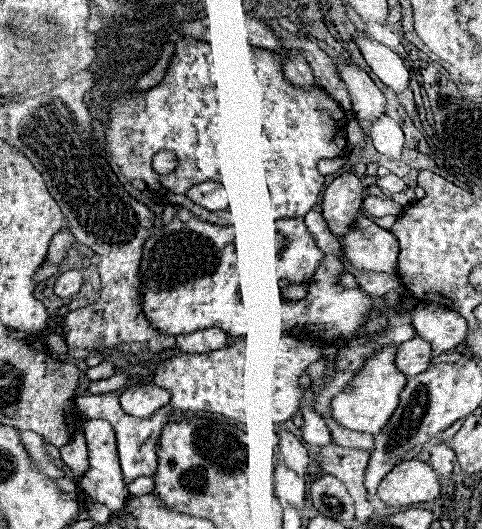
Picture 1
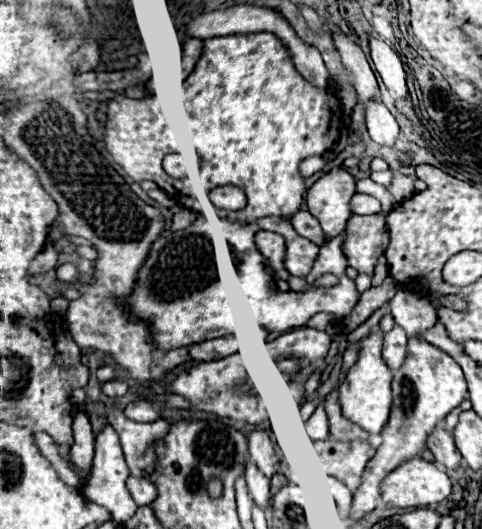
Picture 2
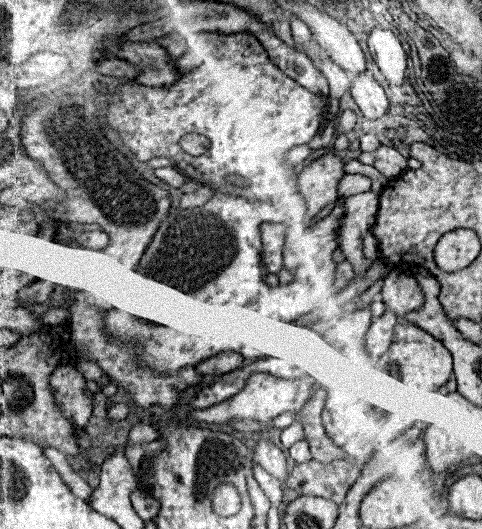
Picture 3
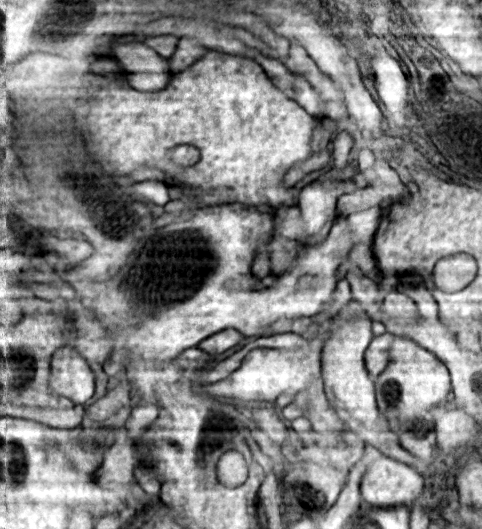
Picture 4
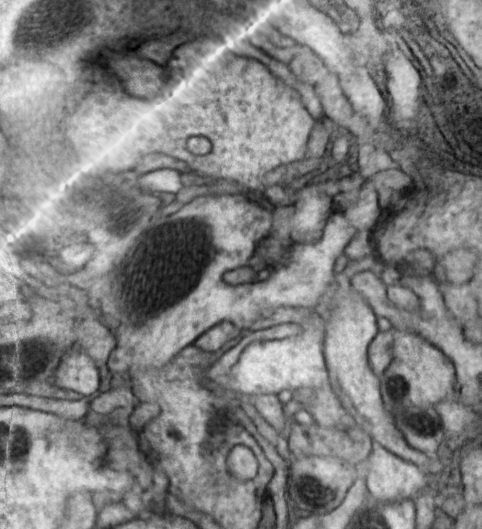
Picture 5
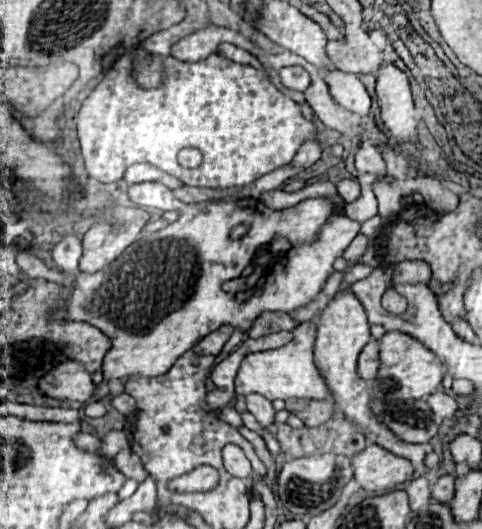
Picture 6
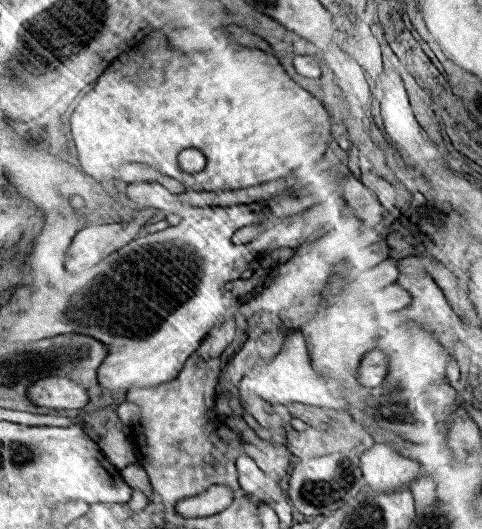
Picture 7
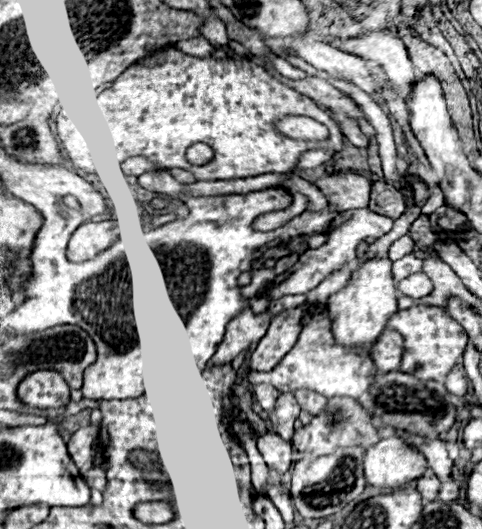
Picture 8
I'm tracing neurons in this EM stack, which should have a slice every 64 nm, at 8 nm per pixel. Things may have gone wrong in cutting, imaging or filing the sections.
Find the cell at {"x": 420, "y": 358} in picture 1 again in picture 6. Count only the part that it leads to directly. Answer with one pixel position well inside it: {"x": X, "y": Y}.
{"x": 370, "y": 363}

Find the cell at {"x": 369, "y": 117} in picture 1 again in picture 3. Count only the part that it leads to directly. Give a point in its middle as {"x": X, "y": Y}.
{"x": 343, "y": 47}

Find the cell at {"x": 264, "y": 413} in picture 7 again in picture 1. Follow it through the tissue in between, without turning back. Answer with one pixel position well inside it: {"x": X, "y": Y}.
{"x": 293, "y": 450}

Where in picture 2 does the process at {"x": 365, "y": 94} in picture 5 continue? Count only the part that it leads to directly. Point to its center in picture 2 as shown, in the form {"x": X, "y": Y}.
{"x": 383, "y": 127}

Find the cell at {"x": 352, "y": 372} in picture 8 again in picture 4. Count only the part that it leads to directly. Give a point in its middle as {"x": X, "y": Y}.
{"x": 267, "y": 372}

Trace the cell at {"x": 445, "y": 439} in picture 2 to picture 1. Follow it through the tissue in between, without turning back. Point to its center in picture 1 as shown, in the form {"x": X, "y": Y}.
{"x": 442, "y": 460}

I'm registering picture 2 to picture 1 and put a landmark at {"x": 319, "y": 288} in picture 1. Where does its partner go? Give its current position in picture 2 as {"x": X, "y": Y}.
{"x": 325, "y": 282}

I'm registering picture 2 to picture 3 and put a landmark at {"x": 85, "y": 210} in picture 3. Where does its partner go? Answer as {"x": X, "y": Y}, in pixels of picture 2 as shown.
{"x": 69, "y": 220}

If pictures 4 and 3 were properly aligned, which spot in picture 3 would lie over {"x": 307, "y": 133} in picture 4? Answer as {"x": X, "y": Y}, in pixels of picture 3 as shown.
{"x": 309, "y": 112}

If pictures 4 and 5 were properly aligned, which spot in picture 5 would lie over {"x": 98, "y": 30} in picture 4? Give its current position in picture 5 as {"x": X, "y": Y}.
{"x": 85, "y": 35}

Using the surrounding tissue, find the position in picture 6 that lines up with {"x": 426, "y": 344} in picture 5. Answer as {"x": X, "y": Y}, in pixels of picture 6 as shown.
{"x": 417, "y": 348}

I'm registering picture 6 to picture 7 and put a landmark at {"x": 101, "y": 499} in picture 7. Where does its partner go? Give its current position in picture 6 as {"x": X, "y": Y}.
{"x": 96, "y": 491}

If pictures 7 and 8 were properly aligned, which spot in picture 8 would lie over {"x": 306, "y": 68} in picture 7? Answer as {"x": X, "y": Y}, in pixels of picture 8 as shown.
{"x": 291, "y": 72}

